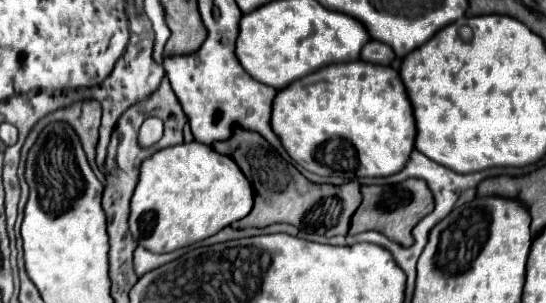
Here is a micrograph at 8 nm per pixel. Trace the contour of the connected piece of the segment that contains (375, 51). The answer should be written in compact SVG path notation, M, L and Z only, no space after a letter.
M369 40L369 42L361 48L359 58L361 58L363 62L371 62L371 64L387 66L387 64L393 62L395 54L393 54L393 50L391 50L387 44L377 42L377 40Z

